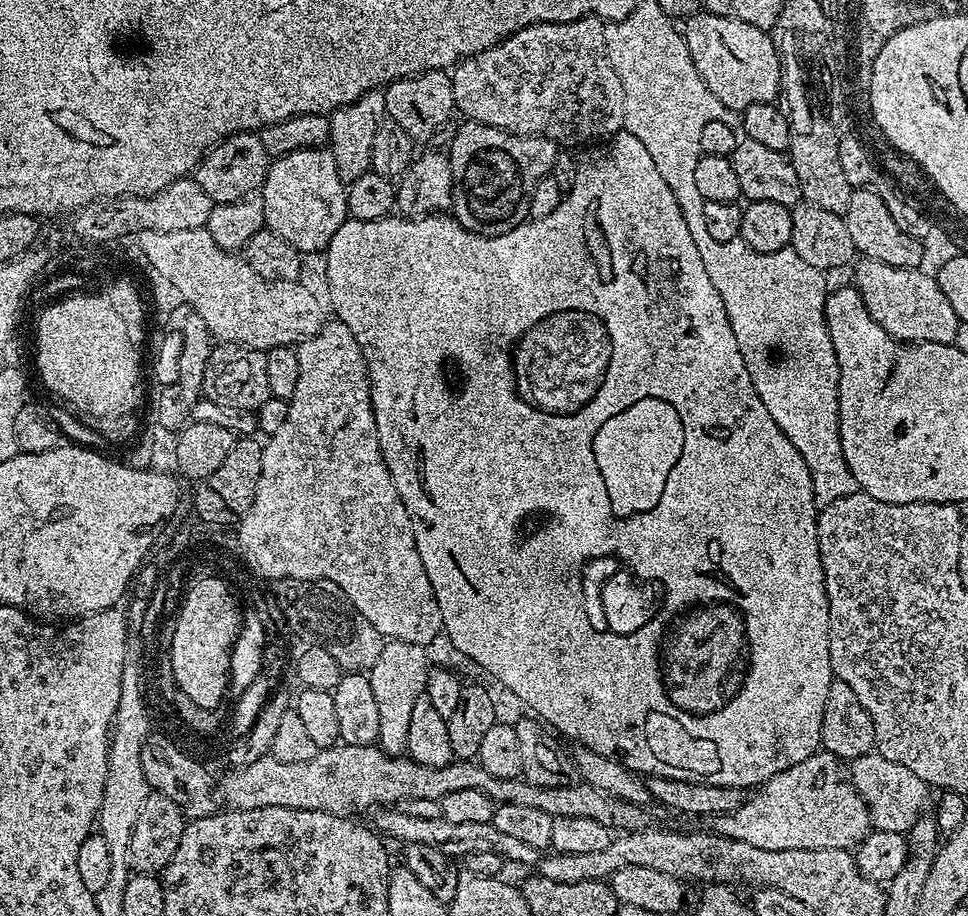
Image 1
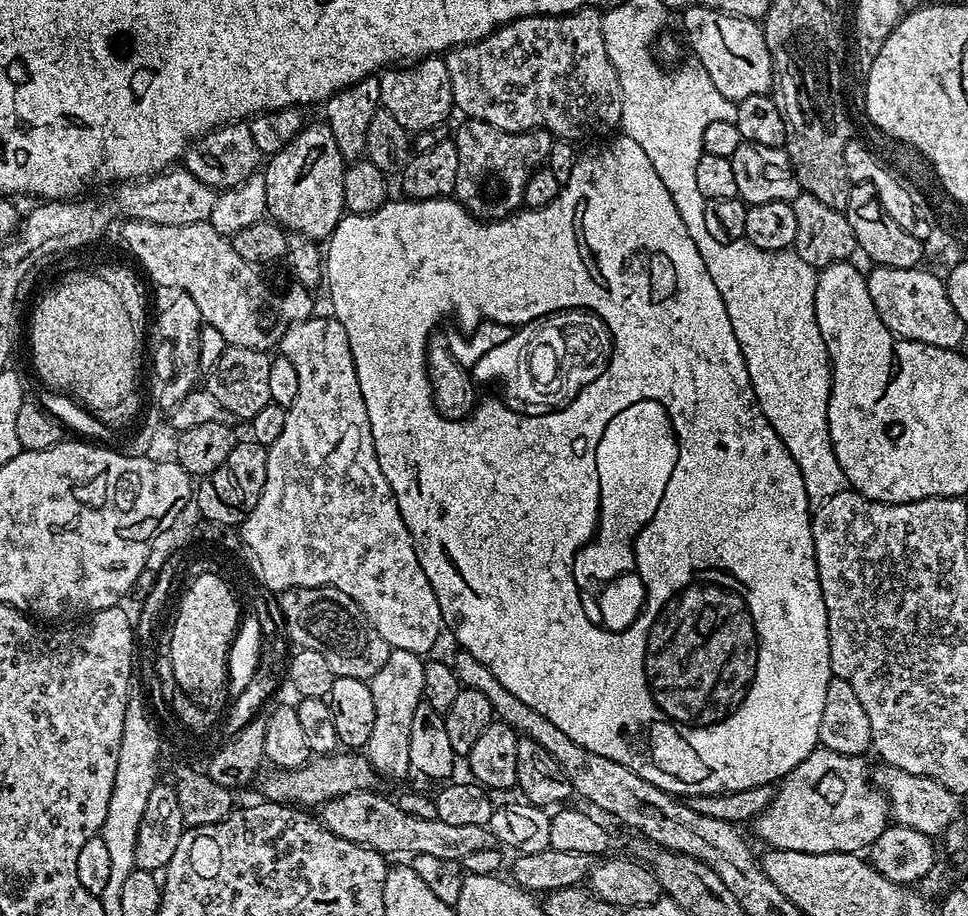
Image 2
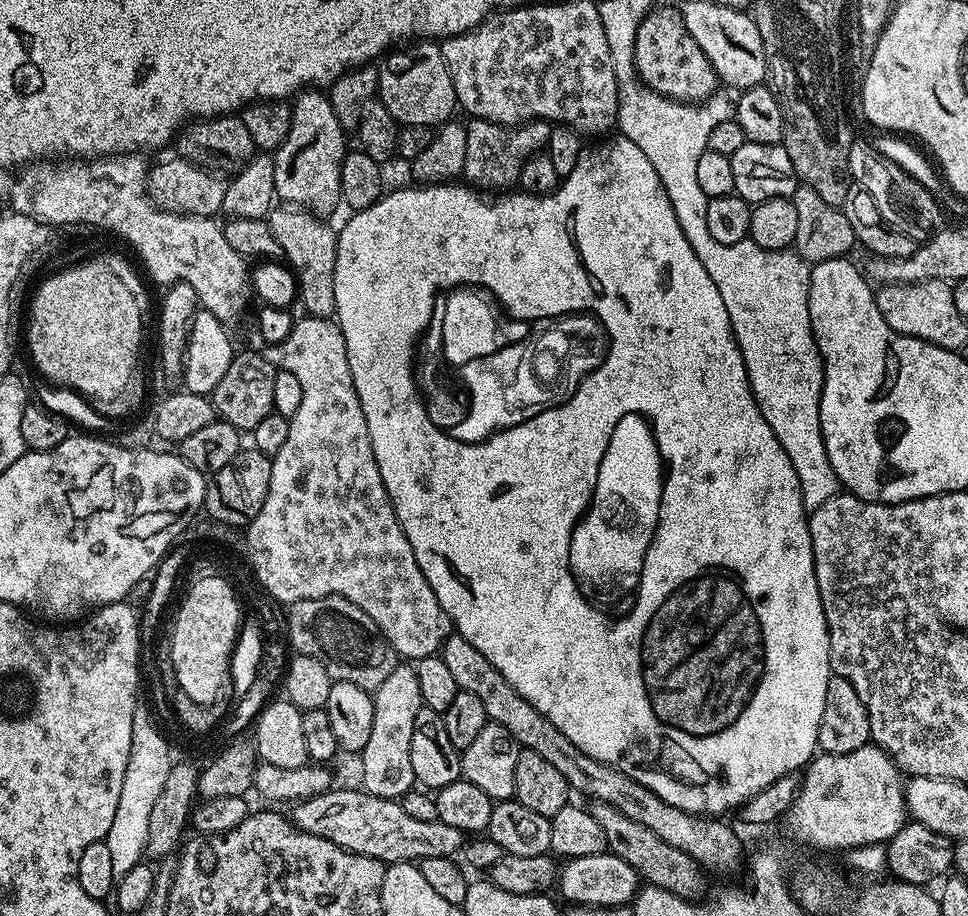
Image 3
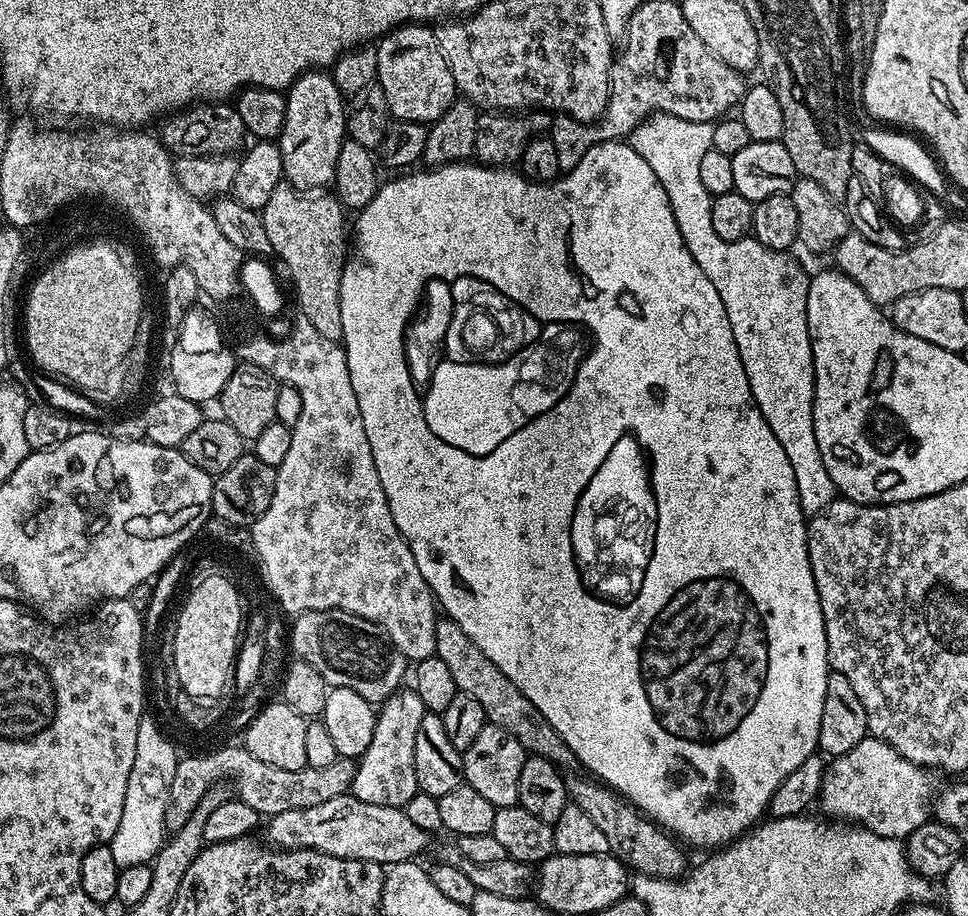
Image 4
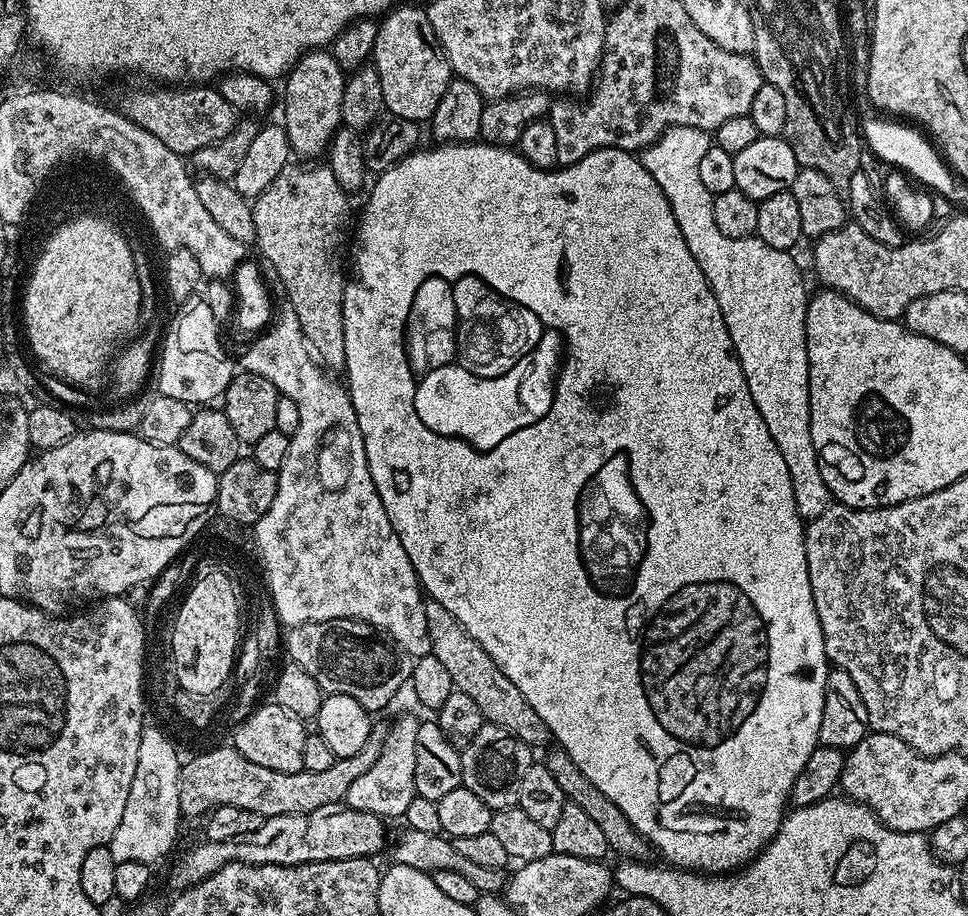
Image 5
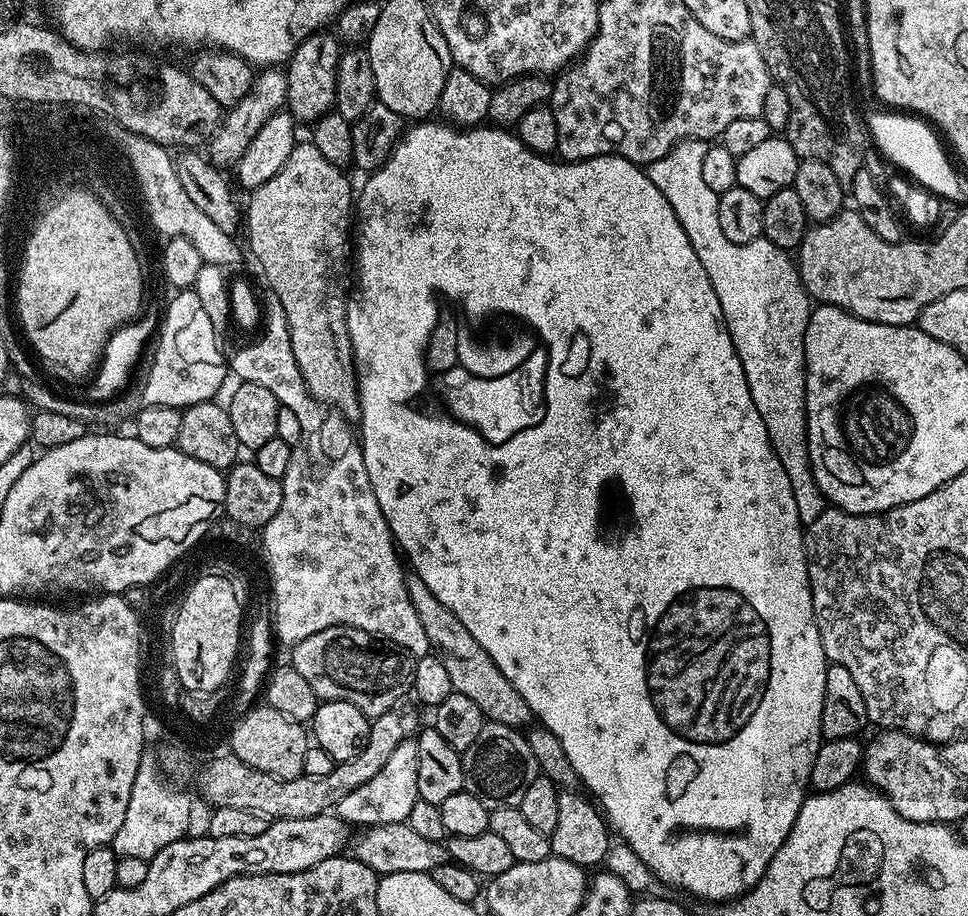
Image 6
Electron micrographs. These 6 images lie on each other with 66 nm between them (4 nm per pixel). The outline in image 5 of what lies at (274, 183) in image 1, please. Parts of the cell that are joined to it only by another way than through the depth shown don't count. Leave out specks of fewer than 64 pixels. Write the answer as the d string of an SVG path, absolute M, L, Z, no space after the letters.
M328 50L307 52L292 67L292 71L287 73L283 81L285 84L282 125L288 135L291 151L297 157L320 158L327 153L328 141L342 124L340 115L345 79L345 69L341 68Z

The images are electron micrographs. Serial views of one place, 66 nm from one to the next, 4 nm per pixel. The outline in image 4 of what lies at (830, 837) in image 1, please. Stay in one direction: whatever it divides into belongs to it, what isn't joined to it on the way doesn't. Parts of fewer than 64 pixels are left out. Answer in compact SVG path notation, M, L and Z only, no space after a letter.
M866 738L825 767L818 808L833 821L868 828L879 836L904 842L933 815L938 787L932 776L929 769L902 758L884 740Z

